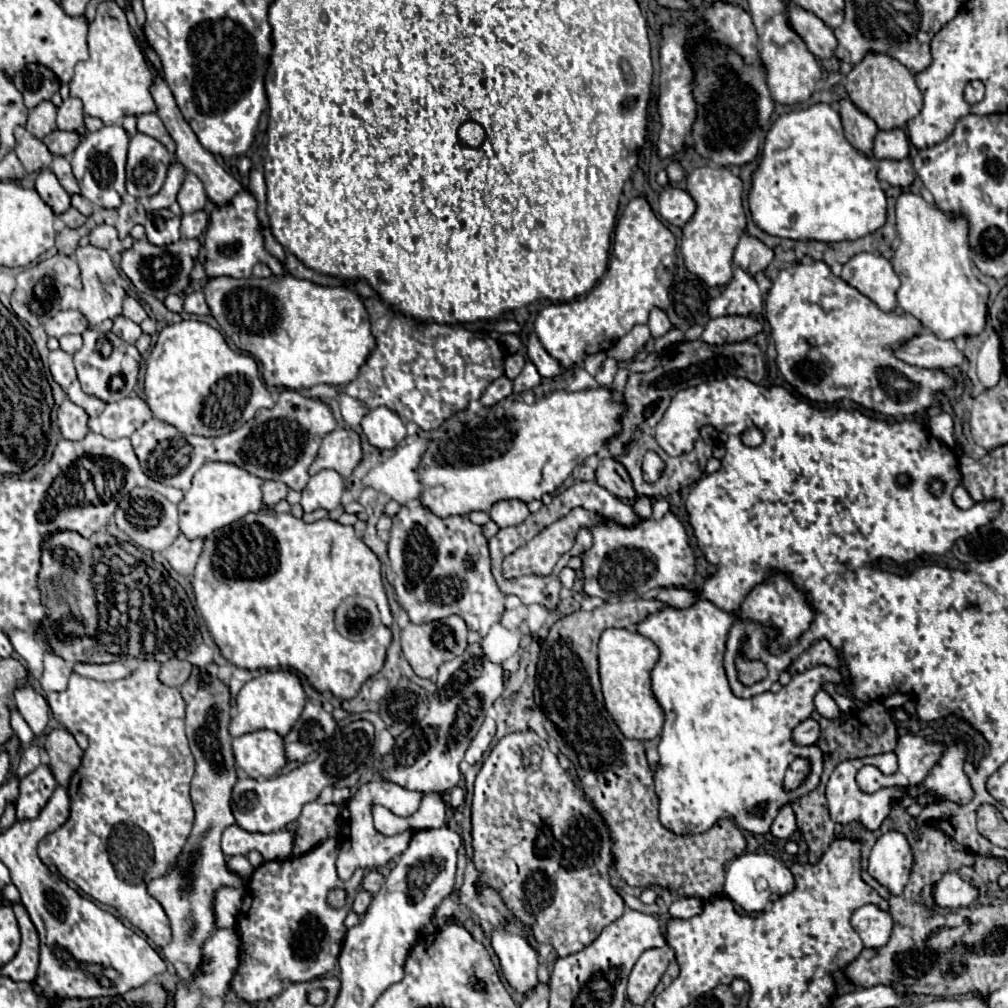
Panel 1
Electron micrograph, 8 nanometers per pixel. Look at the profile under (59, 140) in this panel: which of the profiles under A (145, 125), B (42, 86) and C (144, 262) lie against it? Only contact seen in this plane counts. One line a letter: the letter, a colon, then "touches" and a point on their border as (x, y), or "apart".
A: apart
B: apart
C: apart

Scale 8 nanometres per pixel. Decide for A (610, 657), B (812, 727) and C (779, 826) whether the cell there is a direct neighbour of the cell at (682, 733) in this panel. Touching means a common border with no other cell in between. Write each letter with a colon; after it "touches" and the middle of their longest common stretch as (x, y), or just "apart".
A: touches (651, 682)
B: touches (796, 727)
C: touches (771, 823)

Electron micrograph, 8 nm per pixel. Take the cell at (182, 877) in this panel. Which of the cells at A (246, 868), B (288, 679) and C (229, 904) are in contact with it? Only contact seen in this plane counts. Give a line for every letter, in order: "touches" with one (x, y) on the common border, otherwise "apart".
A: touches (232, 871)
B: touches (230, 720)
C: touches (213, 896)

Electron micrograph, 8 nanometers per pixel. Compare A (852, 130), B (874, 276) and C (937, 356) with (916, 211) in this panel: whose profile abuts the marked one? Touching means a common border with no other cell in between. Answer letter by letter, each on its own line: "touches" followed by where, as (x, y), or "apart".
A: apart
B: touches (899, 279)
C: touches (938, 335)

